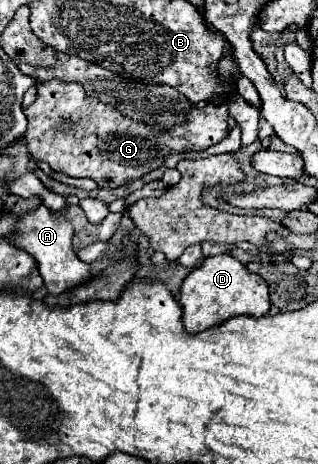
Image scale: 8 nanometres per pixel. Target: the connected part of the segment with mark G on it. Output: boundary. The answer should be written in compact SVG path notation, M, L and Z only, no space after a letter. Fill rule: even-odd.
M50 80L38 86L36 102L24 110L28 118L26 144L32 158L48 162L54 172L76 178L92 178L100 188L116 188L162 166L166 150L204 150L224 140L230 132L228 102L225 99L223 96L210 100L204 110L192 108L186 124L160 130L122 116L110 104L102 104L100 100L88 96L80 84ZM62 120L70 120L74 128L70 132L62 132L58 128Z

